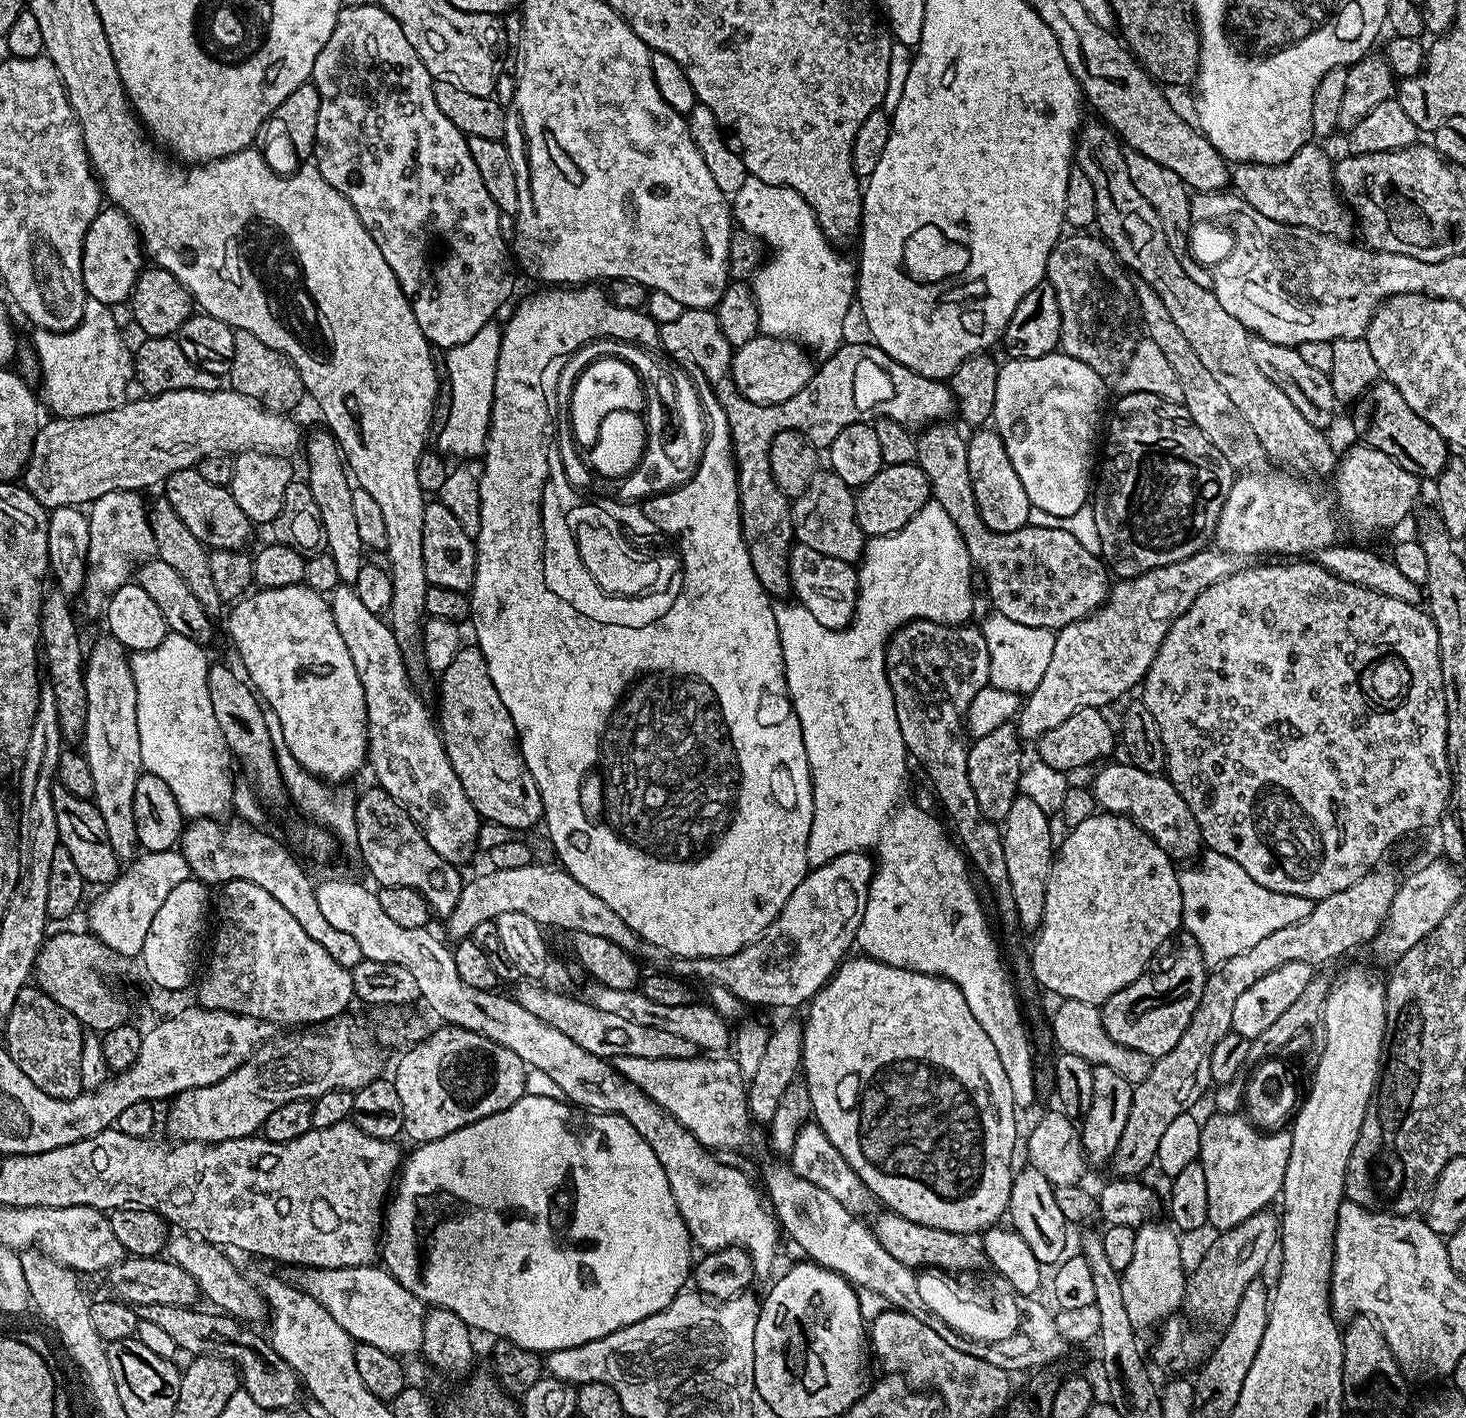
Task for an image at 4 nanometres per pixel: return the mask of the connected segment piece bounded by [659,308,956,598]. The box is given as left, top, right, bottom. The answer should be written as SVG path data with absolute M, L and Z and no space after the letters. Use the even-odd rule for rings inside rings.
M685 308L684 313L671 322L659 325L659 347L665 348L672 356L685 356L695 371L701 372L710 382L722 410L726 410L726 418L732 435L732 456L736 460L736 481L740 495L740 525L746 542L746 550L750 554L750 562L754 566L754 574L758 574L758 582L762 582L764 591L772 598L784 598L792 592L790 574L788 573L788 553L794 545L792 534L792 510L789 497L778 490L772 480L770 466L768 465L768 451L774 434L782 430L800 432L805 438L816 445L817 449L827 449L828 445L846 430L846 426L861 423L868 415L872 418L884 417L893 419L909 430L923 430L929 425L944 422L948 415L956 412L956 398L952 389L945 381L931 380L922 374L910 371L906 366L897 364L880 348L871 342L865 344L851 344L845 342L833 356L827 357L824 364L813 371L810 382L794 394L794 398L787 398L781 404L755 404L748 401L736 388L732 380L732 344L726 342L726 334L722 334L722 326L718 326L718 318L711 308Z

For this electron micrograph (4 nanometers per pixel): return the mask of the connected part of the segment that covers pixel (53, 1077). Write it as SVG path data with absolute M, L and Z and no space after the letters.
M27 986L14 1000L6 1025L8 1025L6 1047L10 1058L14 1058L18 1070L22 1070L22 1074L26 1074L26 1078L30 1078L30 1082L34 1082L38 1090L59 1100L69 1100L72 1096L81 1095L80 1067L82 1066L82 1042L86 1032L78 1022L78 1018L70 1014L70 1010L62 1010L62 1006L58 1006L58 1002L54 1002L54 998L46 995L41 988Z

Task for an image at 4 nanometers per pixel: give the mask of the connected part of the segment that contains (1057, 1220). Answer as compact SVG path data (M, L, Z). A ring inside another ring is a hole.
M1024 1166L1012 1177L1012 1189L1010 1190L1010 1202L1006 1213L1007 1219L1012 1219L1011 1227L1021 1236L1022 1241L1030 1246L1034 1258L1042 1266L1059 1265L1065 1259L1064 1247L1068 1244L1068 1229L1070 1223L1058 1210L1055 1198L1055 1187L1048 1181L1046 1174L1042 1174L1037 1168Z

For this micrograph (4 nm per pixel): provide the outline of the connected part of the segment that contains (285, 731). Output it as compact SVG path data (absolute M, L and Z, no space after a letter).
M295 584L294 586L282 586L281 588L261 588L255 593L257 596L252 597L252 594L245 595L243 598L237 599L231 605L232 613L228 616L228 636L232 639L232 644L236 647L236 652L240 655L240 664L244 667L243 675L246 677L247 683L251 684L253 689L258 693L261 701L266 705L267 711L278 718L278 722L282 722L282 738L286 738L286 746L290 750L290 754L304 767L309 774L319 778L324 782L348 782L352 779L351 776L359 770L360 767L365 767L368 759L368 715L366 714L366 698L362 690L362 682L358 678L358 670L354 670L354 661L350 659L350 650L346 650L346 642L342 642L342 634L338 634L338 626L334 626L334 614L332 613L332 605L326 599L323 591L308 587L307 584Z

